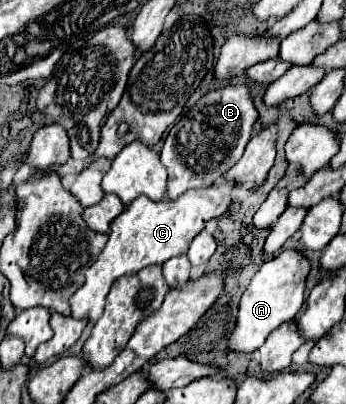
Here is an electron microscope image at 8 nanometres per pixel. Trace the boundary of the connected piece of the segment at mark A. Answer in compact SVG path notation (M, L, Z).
M283 250L279 256L267 260L241 296L237 322L229 336L229 350L237 354L253 354L273 330L277 330L285 320L293 320L303 306L307 274L309 260L297 250Z

